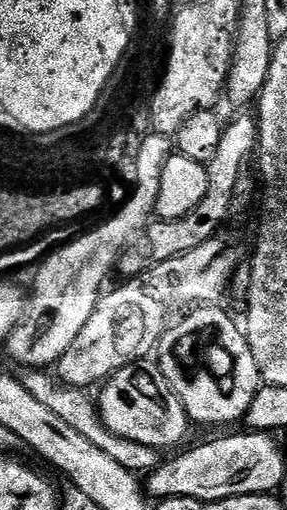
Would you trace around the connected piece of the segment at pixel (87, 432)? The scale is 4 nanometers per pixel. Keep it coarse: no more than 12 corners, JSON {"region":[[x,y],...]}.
{"region":[[43,369],[21,378],[29,393],[137,475],[159,466],[158,448],[104,426],[86,390]]}

